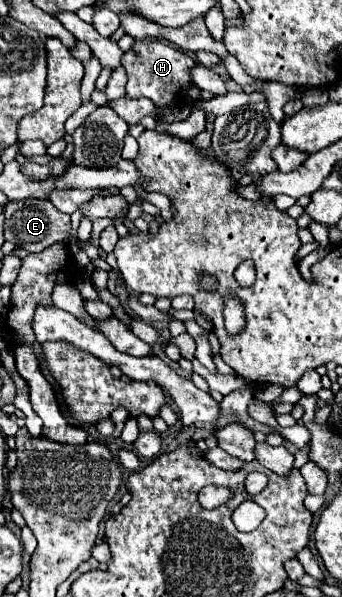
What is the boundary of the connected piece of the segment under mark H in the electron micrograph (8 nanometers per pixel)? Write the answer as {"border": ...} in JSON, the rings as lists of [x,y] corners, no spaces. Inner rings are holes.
{"border":[[[137,41],[131,51],[127,51],[121,59],[127,69],[127,95],[129,97],[147,97],[157,107],[173,107],[183,105],[183,89],[191,85],[191,67],[197,65],[191,55],[161,43],[161,41]]]}

